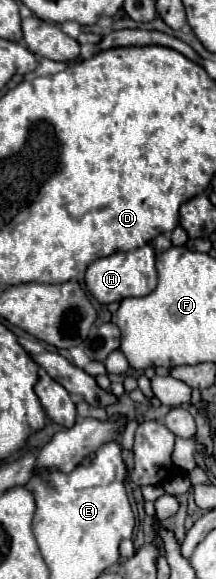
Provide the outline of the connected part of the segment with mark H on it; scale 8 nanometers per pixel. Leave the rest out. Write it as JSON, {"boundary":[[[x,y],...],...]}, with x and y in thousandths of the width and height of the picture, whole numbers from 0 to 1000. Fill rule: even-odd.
{"boundary":[[[667,423],[602,437],[528,437],[528,440],[472,444],[398,465],[398,496],[463,523],[565,520],[583,513],[667,513],[667,509],[704,506],[731,492],[713,447],[722,447],[722,440],[694,423]]]}

